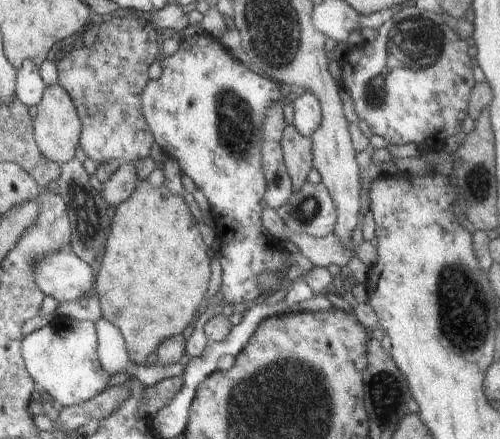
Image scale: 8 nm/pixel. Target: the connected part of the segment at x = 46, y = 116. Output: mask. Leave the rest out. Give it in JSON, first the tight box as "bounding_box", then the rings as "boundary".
{"bounding_box":[34,83,83,164],"boundary":[[[59,83],[53,86],[46,86],[41,102],[37,105],[37,116],[34,117],[35,137],[37,146],[45,158],[65,164],[75,156],[75,148],[79,144],[79,132],[83,132],[83,123],[79,122],[78,112],[75,112],[71,95],[63,90]]]}

